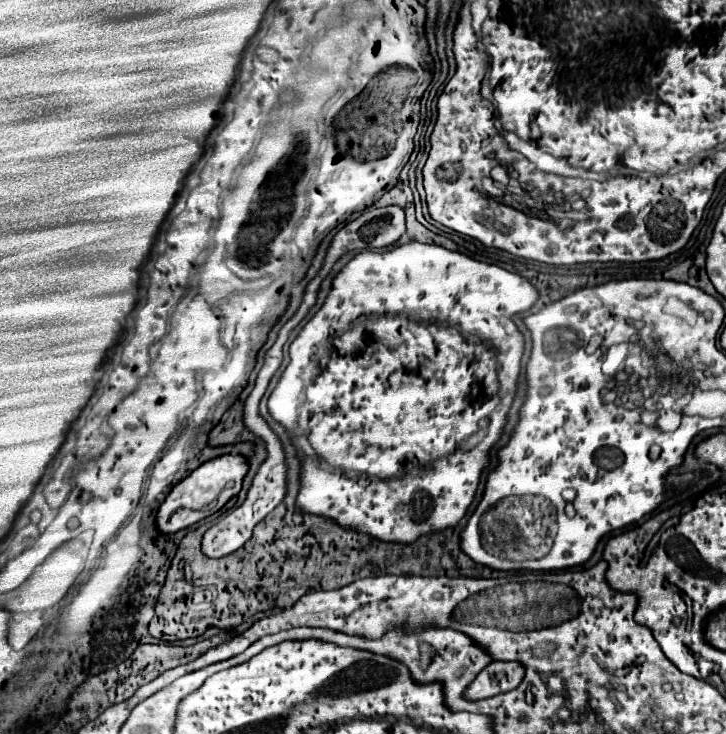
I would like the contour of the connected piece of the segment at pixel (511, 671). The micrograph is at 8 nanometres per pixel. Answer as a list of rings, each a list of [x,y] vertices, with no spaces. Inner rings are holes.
[[[491,662],[467,686],[465,698],[481,700],[481,698],[489,698],[513,690],[521,684],[521,678],[523,678],[523,666],[515,662]]]

